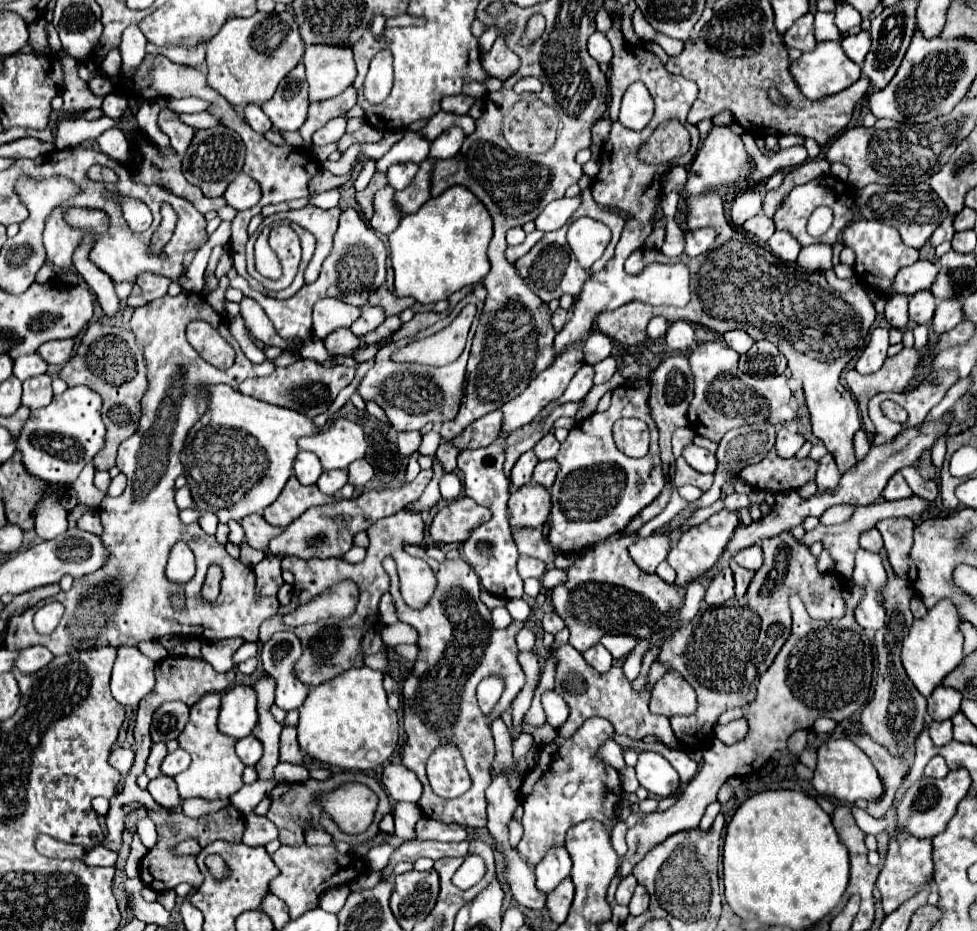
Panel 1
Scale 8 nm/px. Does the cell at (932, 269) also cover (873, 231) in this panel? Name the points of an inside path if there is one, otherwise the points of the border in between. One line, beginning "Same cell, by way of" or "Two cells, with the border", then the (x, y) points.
Two cells, with the border (892, 295), (892, 287), (899, 270), (914, 264), (922, 257)

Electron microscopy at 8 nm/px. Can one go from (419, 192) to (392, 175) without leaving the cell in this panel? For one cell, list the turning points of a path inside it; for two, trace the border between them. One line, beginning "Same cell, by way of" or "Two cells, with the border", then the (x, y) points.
Two cells, with the border (396, 191), (404, 190), (413, 181), (415, 174), (418, 172), (419, 164)

